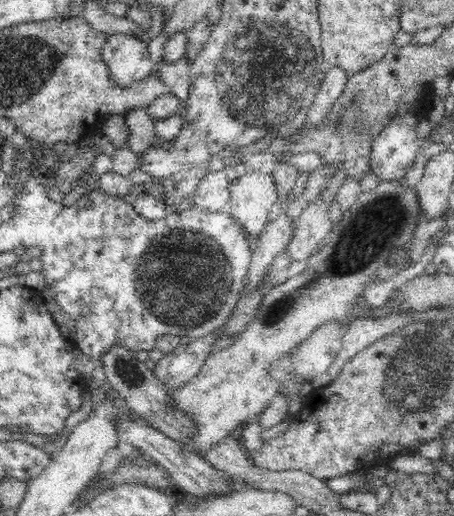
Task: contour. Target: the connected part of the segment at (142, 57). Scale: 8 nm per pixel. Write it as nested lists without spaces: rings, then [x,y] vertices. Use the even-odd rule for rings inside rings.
[[[113,33],[109,35],[105,41],[105,46],[101,48],[101,57],[107,64],[113,83],[122,88],[129,88],[133,84],[139,84],[139,80],[147,78],[149,72],[153,72],[154,69],[148,46],[139,37],[131,33]]]

